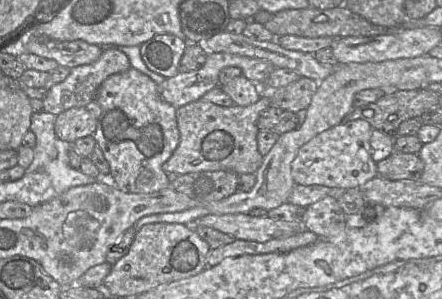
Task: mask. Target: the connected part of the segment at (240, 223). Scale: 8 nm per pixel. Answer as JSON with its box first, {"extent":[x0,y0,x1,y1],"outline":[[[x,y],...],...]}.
{"extent":[193,213,304,242],"outline":[[[247,213],[207,214],[193,223],[193,227],[199,225],[217,229],[235,239],[257,242],[287,238],[304,229],[301,223],[274,220],[268,216],[256,217]]]}

